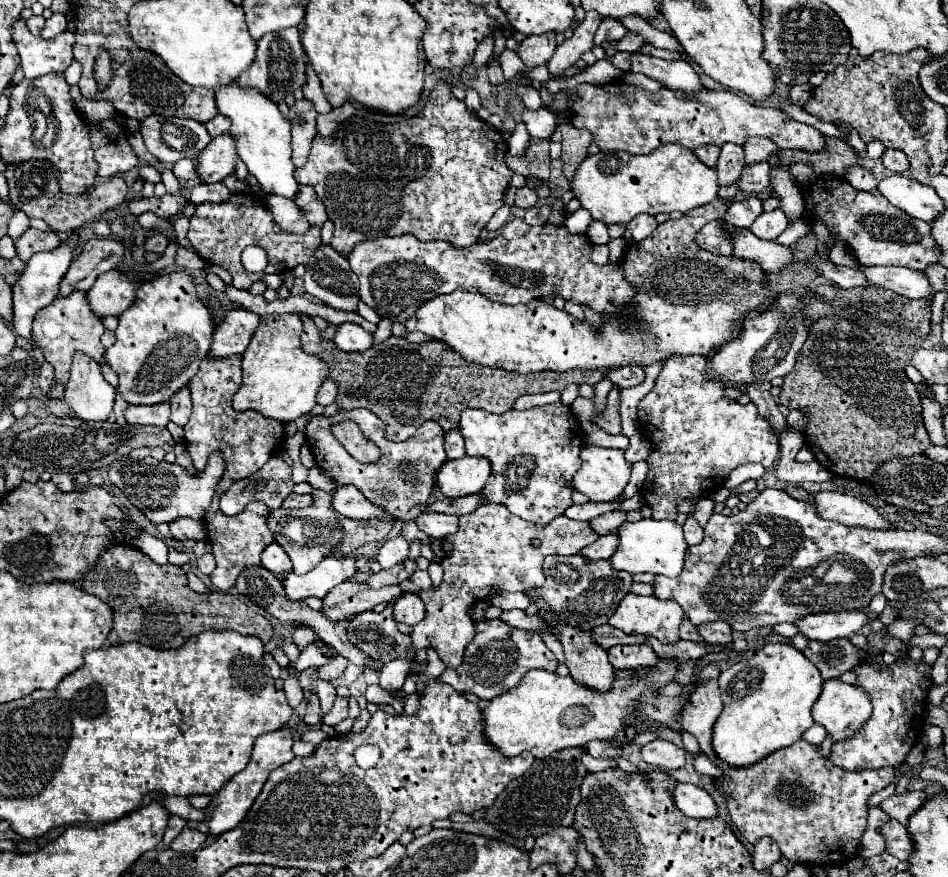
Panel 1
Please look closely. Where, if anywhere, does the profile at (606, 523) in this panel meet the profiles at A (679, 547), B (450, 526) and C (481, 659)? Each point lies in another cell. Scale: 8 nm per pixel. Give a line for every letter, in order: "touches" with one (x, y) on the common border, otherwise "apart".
A: touches (620, 525)
B: apart
C: apart

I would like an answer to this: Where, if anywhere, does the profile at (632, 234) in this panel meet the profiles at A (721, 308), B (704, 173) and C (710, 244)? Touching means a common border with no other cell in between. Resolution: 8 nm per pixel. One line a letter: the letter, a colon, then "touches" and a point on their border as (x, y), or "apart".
A: touches (645, 237)
B: touches (638, 214)
C: apart

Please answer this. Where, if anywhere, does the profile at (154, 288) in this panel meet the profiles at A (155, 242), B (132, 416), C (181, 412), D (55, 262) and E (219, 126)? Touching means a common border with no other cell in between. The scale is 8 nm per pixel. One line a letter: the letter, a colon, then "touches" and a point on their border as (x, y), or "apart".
A: apart
B: touches (148, 404)
C: touches (176, 392)
D: apart
E: apart

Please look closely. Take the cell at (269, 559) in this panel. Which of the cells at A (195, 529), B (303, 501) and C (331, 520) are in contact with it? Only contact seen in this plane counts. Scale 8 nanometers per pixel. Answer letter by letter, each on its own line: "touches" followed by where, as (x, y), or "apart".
A: apart
B: apart
C: touches (286, 553)

